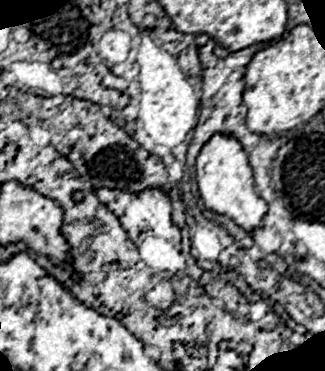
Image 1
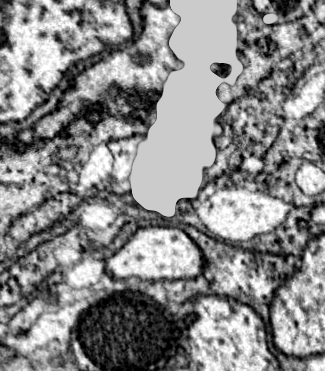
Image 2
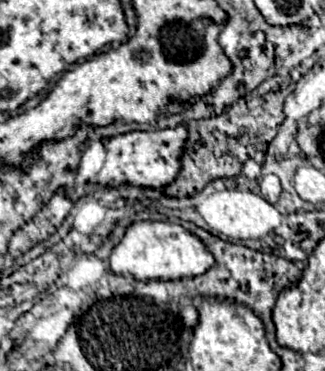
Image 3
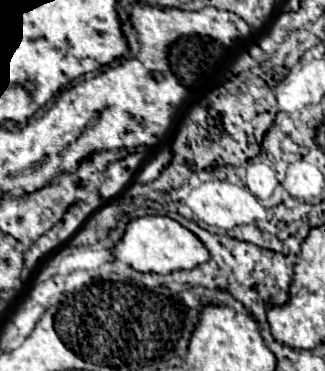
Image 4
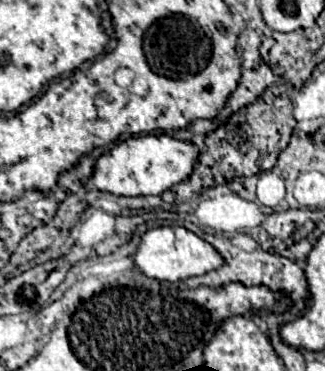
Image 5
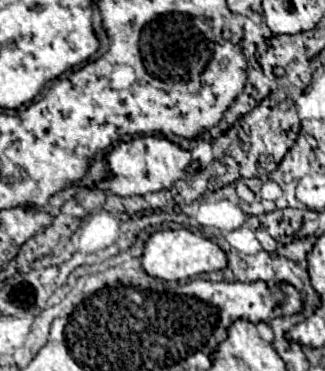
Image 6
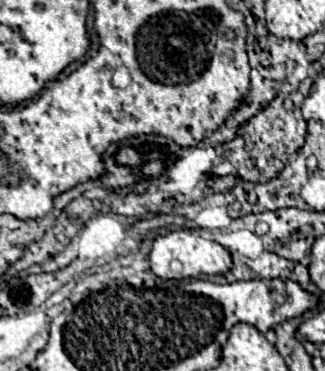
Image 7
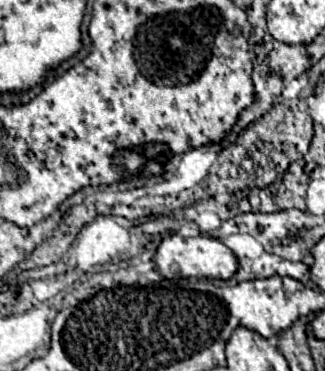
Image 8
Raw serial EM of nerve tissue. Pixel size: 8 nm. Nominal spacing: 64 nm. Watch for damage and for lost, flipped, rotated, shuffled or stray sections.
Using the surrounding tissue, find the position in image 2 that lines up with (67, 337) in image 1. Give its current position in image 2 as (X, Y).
(45, 49)

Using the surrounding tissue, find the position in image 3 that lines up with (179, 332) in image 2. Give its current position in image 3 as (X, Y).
(177, 333)

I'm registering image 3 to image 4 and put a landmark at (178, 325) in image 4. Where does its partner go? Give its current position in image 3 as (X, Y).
(186, 333)

